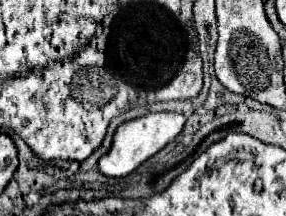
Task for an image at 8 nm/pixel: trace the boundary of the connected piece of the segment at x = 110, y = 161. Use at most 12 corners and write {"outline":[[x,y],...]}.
{"outline":[[177,112],[117,126],[97,162],[121,178],[167,146],[185,126]]}

